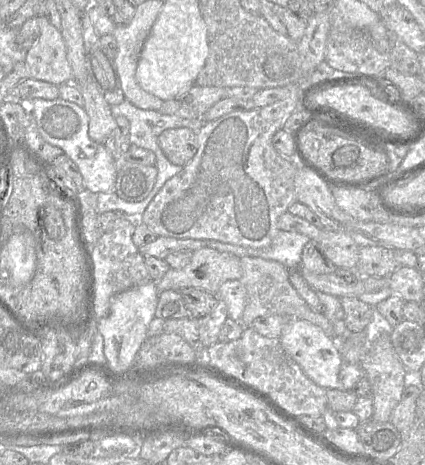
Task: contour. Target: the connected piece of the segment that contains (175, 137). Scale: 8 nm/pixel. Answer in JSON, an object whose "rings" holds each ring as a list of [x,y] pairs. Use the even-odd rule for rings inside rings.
{"rings":[[[188,127],[166,129],[159,135],[158,144],[172,164],[183,167],[198,151],[196,131]]]}

